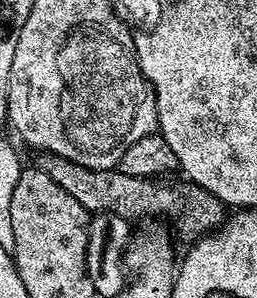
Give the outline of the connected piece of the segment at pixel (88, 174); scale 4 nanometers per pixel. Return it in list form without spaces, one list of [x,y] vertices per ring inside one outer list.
[[[43,156],[40,167],[76,203],[80,203],[87,213],[97,215],[111,213],[120,215],[125,221],[137,223],[145,217],[167,217],[174,224],[173,232],[186,240],[186,243],[194,243],[207,233],[215,232],[222,228],[228,217],[227,206],[223,205],[216,195],[204,191],[204,187],[181,183],[182,185],[165,185],[165,180],[151,179],[149,177],[137,177],[136,175],[124,175],[121,168],[89,169],[80,167],[71,161],[65,161],[63,157]]]

